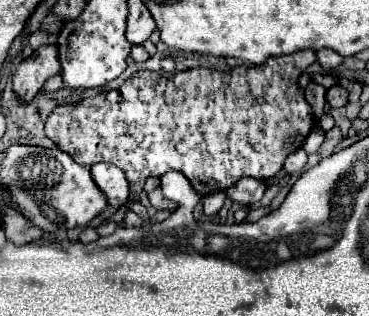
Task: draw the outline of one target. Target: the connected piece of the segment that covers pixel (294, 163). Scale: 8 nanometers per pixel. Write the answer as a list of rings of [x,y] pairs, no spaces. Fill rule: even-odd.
[[[300,148],[300,150],[296,150],[294,154],[290,154],[290,156],[286,158],[284,170],[286,170],[288,174],[290,174],[290,172],[296,172],[296,170],[302,170],[304,164],[306,164],[306,160],[308,160],[308,156],[306,156],[306,152]]]

